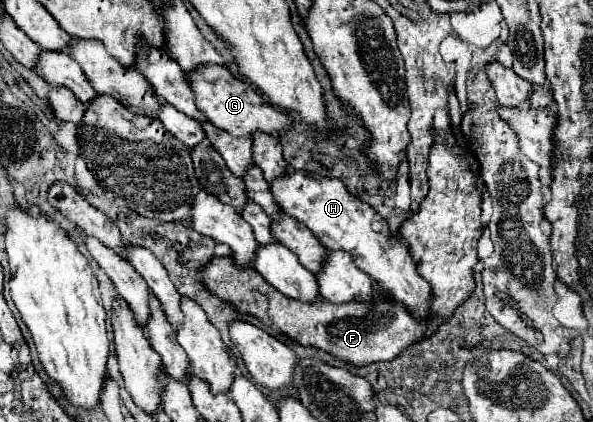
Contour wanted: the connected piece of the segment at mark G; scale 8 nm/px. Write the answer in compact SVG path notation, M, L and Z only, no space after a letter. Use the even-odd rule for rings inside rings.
M204 65L204 67L196 69L188 81L190 81L192 91L196 93L198 109L202 109L208 115L208 121L214 127L224 129L234 137L248 137L254 131L276 135L282 129L288 129L292 125L292 119L288 113L266 103L262 99L262 95L250 83L236 79L226 67Z

